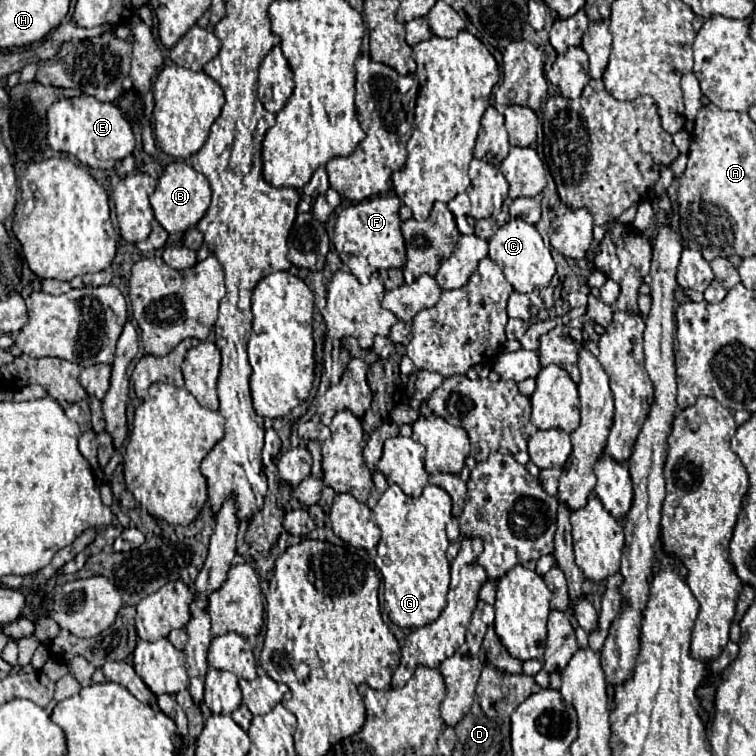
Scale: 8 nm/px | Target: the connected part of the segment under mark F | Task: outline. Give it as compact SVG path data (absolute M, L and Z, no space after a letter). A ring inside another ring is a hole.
M374 196L368 200L362 200L354 206L348 206L340 212L336 226L334 226L334 246L340 254L340 260L350 268L350 272L360 280L360 284L366 284L372 276L372 272L378 270L390 270L390 268L402 268L406 262L406 248L404 238L400 232L400 200L398 196ZM346 242L356 242L360 248L360 254L344 254L343 248Z

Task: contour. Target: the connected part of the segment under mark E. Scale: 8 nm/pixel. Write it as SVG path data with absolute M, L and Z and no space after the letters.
M94 96L62 98L48 110L48 144L56 152L72 154L80 164L88 168L108 170L118 160L124 160L134 150L134 134L120 108L114 104L98 102Z

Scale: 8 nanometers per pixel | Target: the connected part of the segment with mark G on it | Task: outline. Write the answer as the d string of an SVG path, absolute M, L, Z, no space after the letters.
M390 484L378 500L374 522L381 530L374 560L384 585L384 610L400 628L420 628L434 622L446 606L450 564L446 558L446 522L452 518L452 500L446 490L428 484L420 498L406 496L400 486Z

